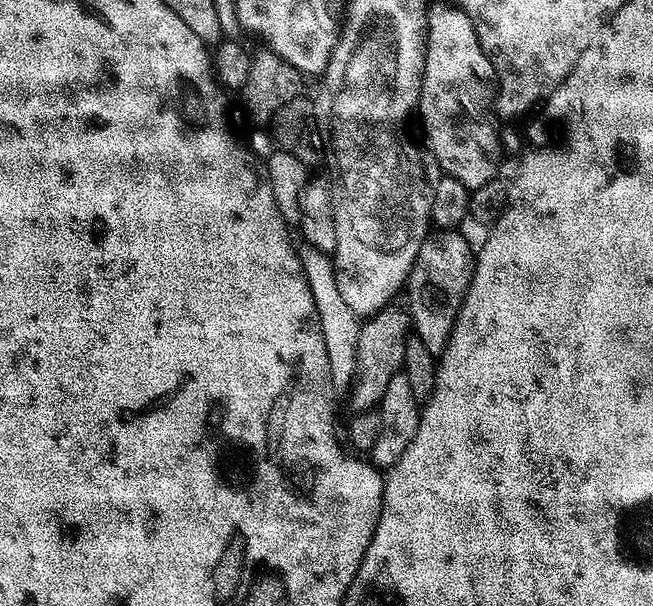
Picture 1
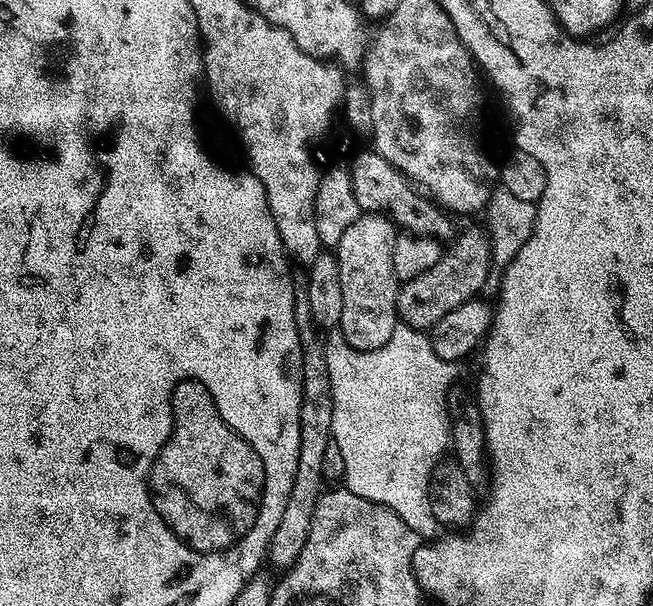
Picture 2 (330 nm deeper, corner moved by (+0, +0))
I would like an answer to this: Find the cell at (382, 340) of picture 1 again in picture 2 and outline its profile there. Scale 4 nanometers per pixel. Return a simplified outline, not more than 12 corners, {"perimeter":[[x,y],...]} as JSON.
{"perimeter":[[487,227],[468,228],[399,285],[396,315],[430,330],[483,293]]}

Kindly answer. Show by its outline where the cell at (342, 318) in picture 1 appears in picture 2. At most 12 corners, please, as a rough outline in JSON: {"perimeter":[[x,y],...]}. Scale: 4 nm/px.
{"perimeter":[[397,323],[324,348],[343,487],[435,537],[457,365]]}

